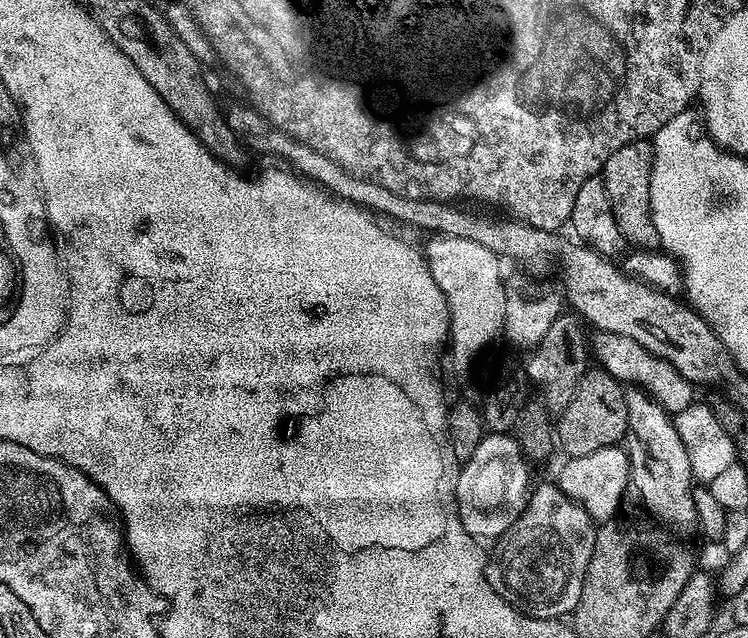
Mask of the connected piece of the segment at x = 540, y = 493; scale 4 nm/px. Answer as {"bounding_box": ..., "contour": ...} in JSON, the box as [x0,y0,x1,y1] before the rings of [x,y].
{"bounding_box":[488,483,598,620],"contour":[[[559,483],[540,484],[531,489],[528,504],[524,507],[523,514],[518,518],[518,522],[514,522],[514,526],[510,526],[510,530],[506,530],[491,545],[490,555],[488,557],[488,581],[490,586],[498,593],[504,601],[512,608],[517,608],[520,615],[529,616],[530,618],[542,618],[543,620],[560,620],[569,614],[575,613],[578,606],[578,598],[582,598],[582,586],[586,578],[586,570],[590,566],[590,558],[594,554],[594,542],[596,541],[596,530],[598,524],[593,520],[590,514],[586,514],[586,510],[581,504],[576,504],[569,498],[567,494],[561,490]]]}

